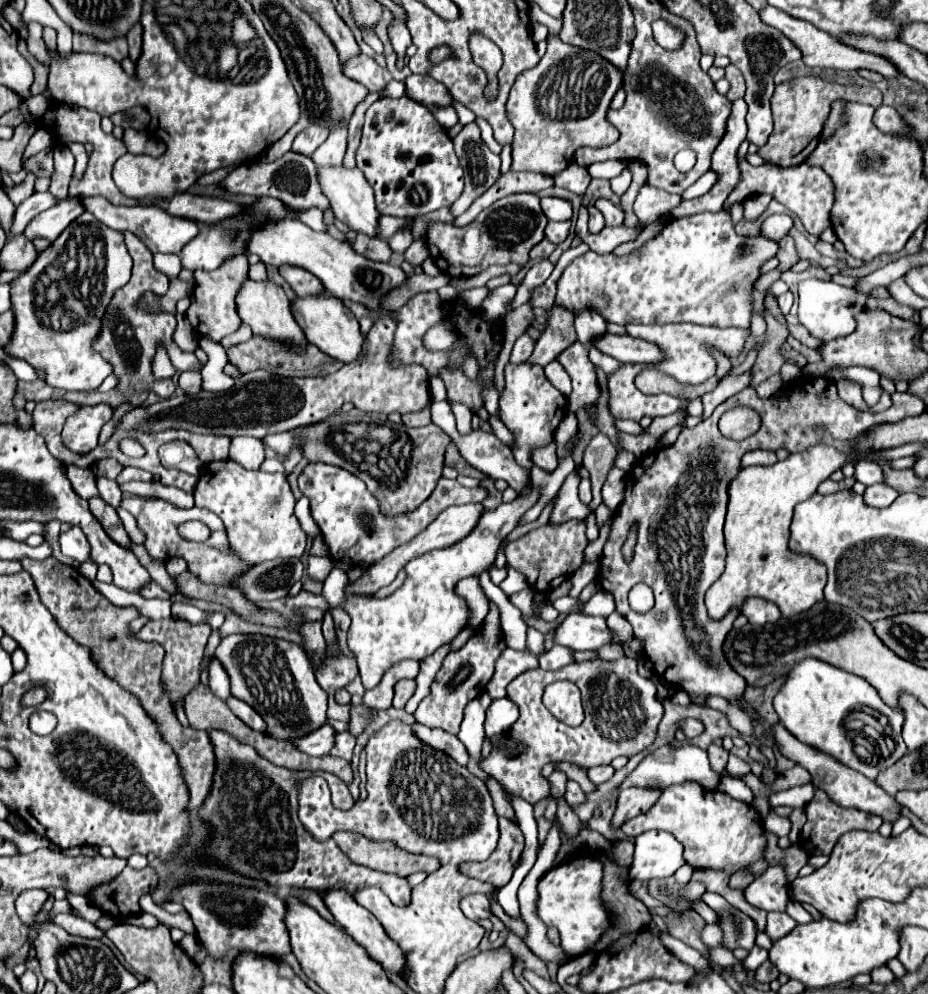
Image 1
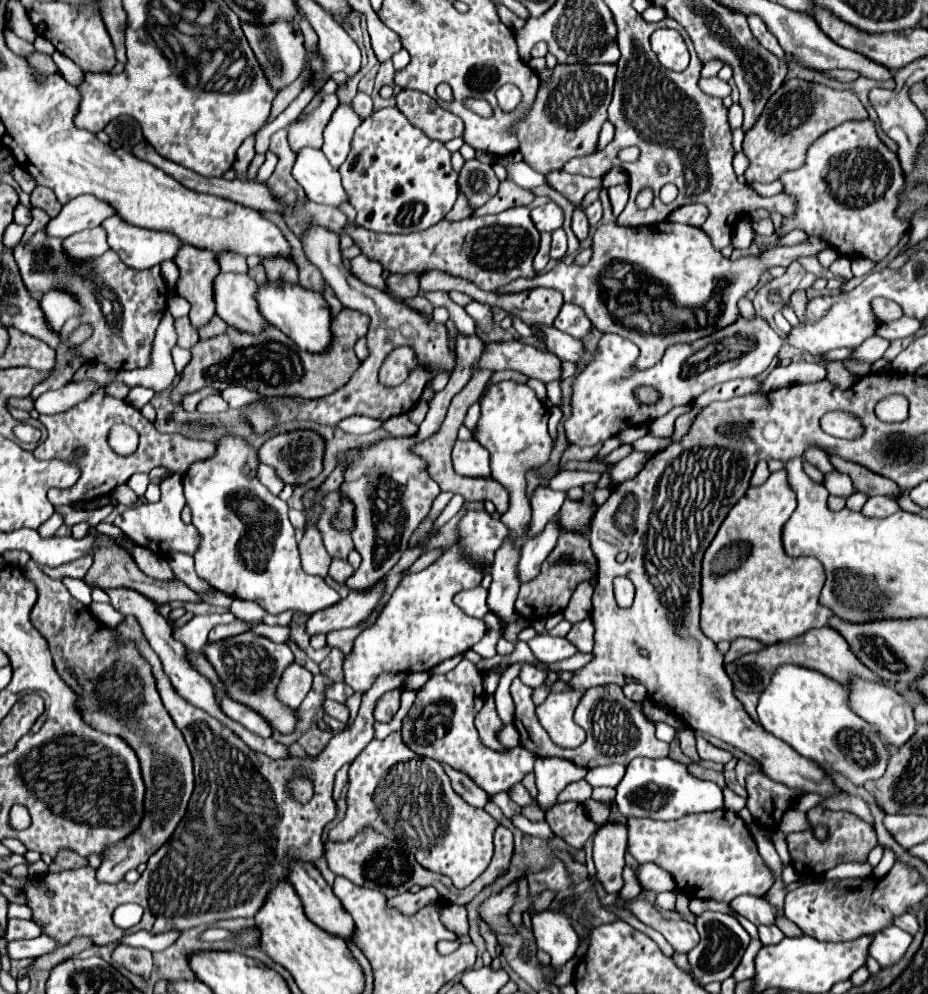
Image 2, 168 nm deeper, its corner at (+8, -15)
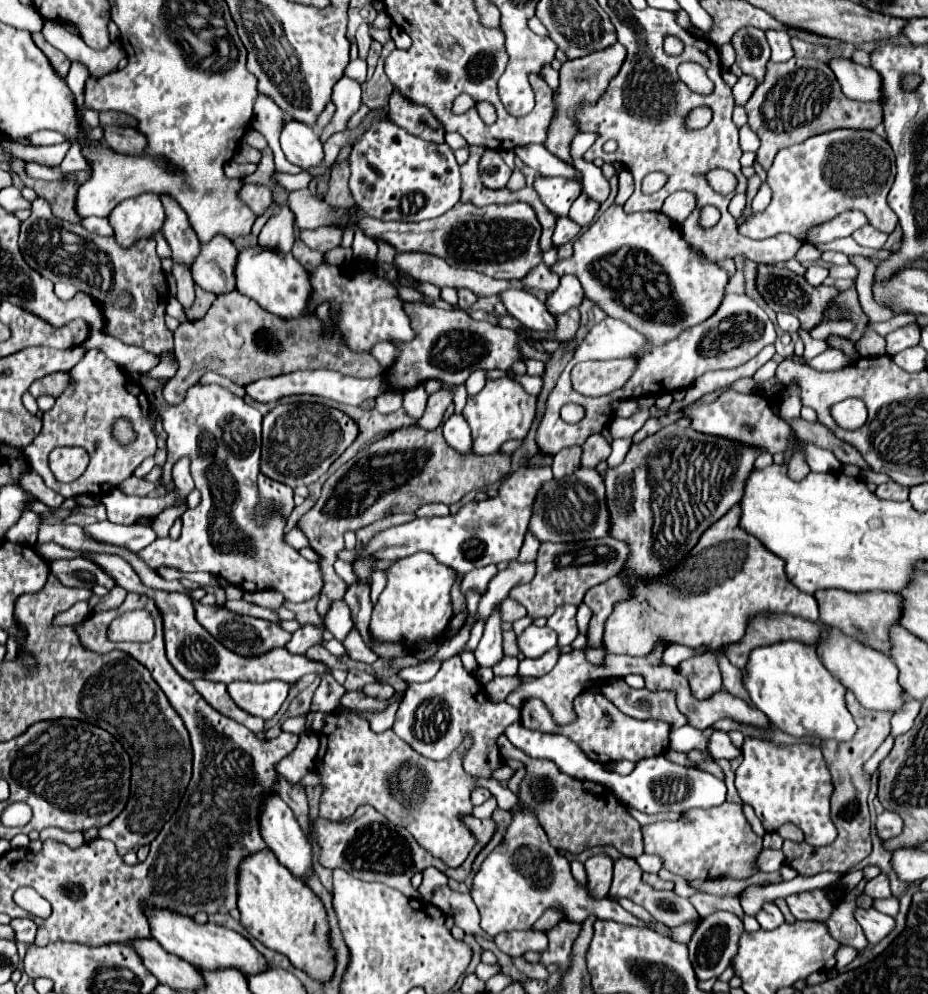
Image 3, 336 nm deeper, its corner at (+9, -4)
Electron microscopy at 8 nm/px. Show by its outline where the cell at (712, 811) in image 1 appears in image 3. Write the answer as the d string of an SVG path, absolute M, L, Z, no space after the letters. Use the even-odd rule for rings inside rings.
M723 802L707 810L687 810L679 820L653 822L641 826L645 854L655 854L663 860L663 868L691 880L735 878L747 880L759 872L757 858L763 850L761 836L751 830L751 824L741 812L741 804Z

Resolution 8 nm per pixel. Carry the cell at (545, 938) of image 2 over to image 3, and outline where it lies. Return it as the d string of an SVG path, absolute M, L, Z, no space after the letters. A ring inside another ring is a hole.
M539 930L503 932L493 938L497 948L509 956L521 956L527 950L543 952L547 948L547 934Z

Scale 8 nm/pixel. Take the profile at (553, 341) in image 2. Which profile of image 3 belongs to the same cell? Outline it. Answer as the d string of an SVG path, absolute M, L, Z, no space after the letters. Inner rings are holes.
M503 292L501 300L511 316L515 316L523 326L533 332L551 332L557 328L555 316L547 312L547 306L529 292Z

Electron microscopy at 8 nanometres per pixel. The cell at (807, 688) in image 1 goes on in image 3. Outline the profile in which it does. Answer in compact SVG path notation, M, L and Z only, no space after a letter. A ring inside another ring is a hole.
M781 642L773 646L761 646L755 648L749 656L747 674L745 674L745 688L753 700L753 704L783 732L803 738L819 738L819 740L835 740L835 742L847 742L851 736L855 736L857 726L853 722L851 712L845 706L845 688L831 676L831 672L825 668L825 664L819 660L819 654L813 646L801 644L801 642Z

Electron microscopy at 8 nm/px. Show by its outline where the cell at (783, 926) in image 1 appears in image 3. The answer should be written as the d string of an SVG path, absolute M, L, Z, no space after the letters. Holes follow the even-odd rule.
M765 904L755 918L757 918L757 922L761 924L763 930L775 930L785 922L781 910L775 904Z

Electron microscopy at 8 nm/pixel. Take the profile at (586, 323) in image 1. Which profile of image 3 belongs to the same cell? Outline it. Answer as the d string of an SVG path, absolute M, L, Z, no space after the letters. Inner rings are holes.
M561 276L559 288L553 292L553 296L549 296L545 304L553 316L559 316L571 308L579 308L581 302L583 302L583 288L579 280L575 276Z

